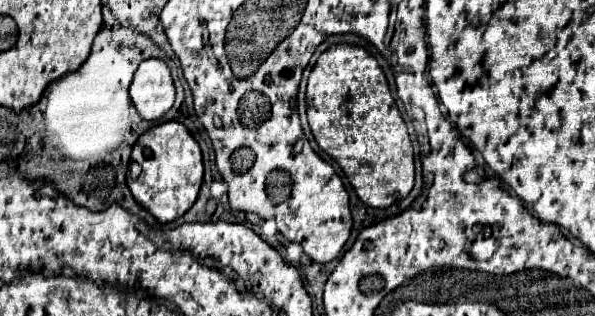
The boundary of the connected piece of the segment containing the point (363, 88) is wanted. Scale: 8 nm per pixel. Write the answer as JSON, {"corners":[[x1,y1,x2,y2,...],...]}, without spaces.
{"corners":[[337,44,317,58,307,84,307,120,319,148,343,168,361,202,387,208,411,192,415,166,407,126,383,70,365,48]]}

